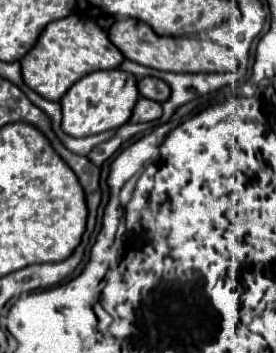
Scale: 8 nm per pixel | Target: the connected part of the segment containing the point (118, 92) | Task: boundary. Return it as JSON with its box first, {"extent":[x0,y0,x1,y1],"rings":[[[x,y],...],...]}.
{"extent":[60,69,138,137],"rings":[[[120,69],[88,73],[80,81],[76,81],[60,101],[62,131],[70,137],[88,137],[116,129],[130,119],[136,99],[138,99],[138,87],[134,75],[124,73]]]}

